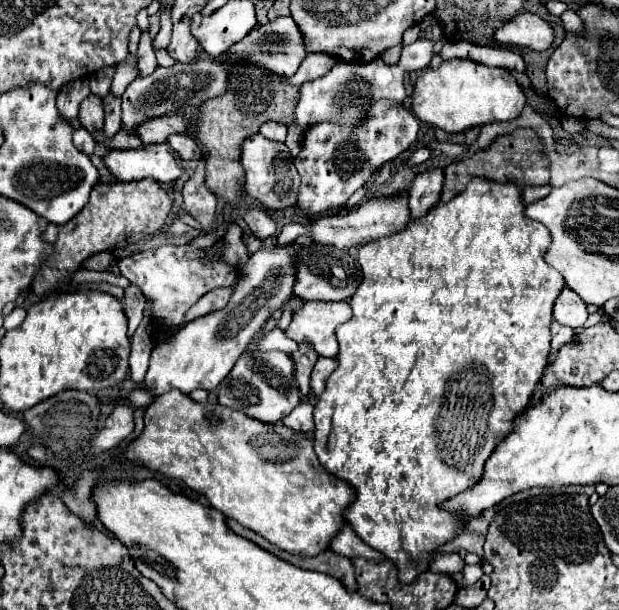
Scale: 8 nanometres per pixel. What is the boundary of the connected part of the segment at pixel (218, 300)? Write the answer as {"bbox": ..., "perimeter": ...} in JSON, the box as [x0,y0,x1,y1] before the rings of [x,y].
{"bbox":[183,286,233,324],"perimeter":[[[223,286],[219,290],[209,290],[203,298],[199,298],[199,302],[195,302],[195,306],[191,306],[191,310],[187,310],[187,316],[183,318],[183,324],[191,322],[199,316],[205,316],[207,312],[221,310],[229,302],[231,294],[233,294],[233,286]]]}

